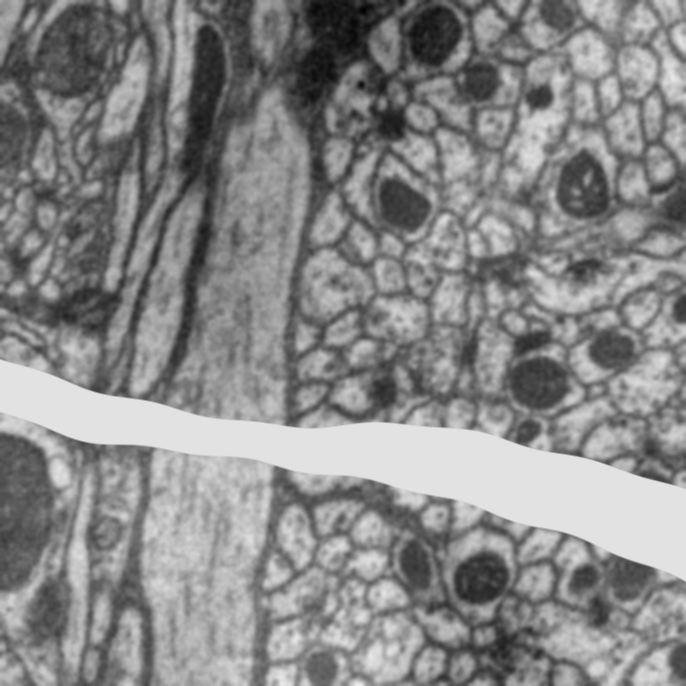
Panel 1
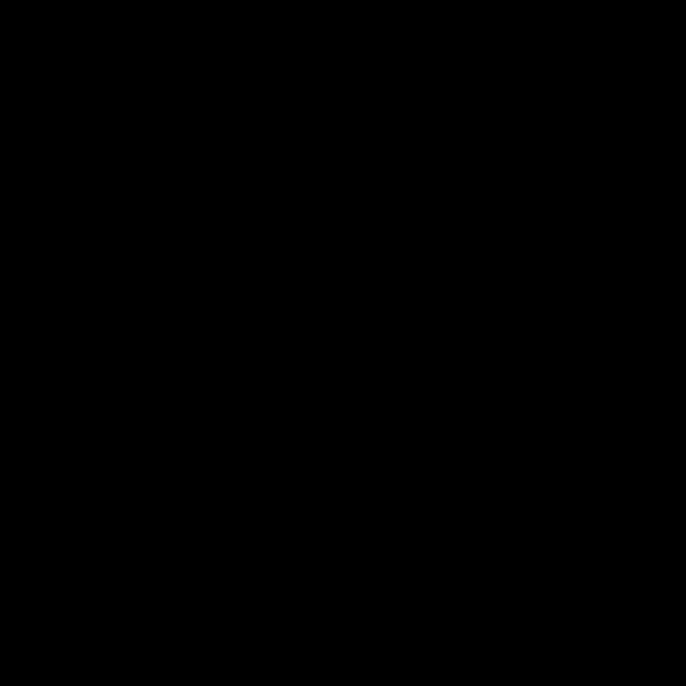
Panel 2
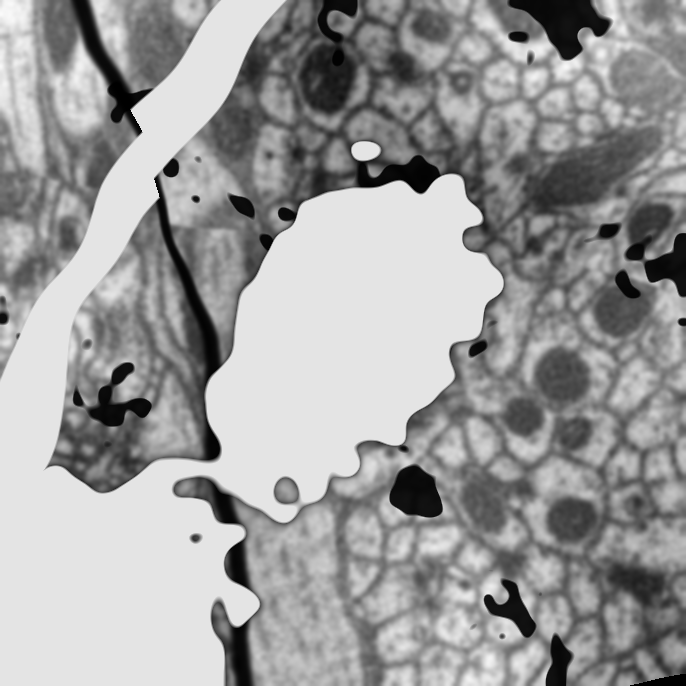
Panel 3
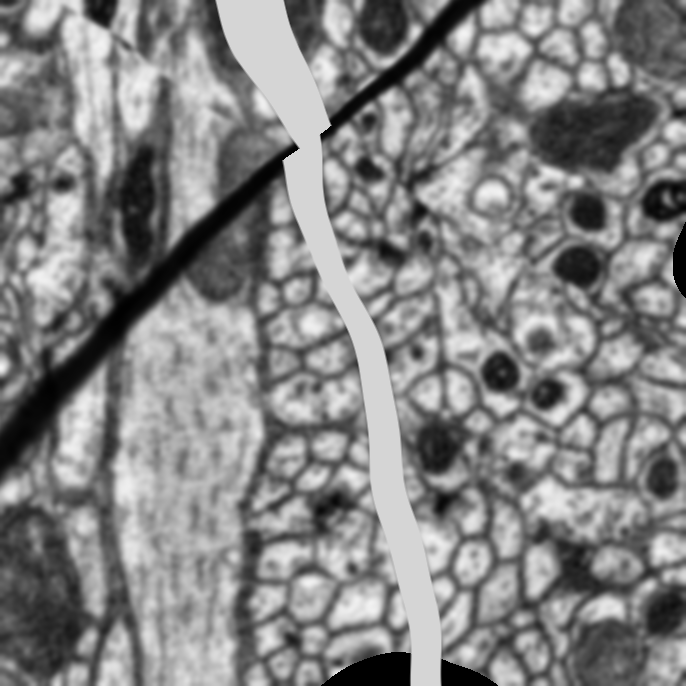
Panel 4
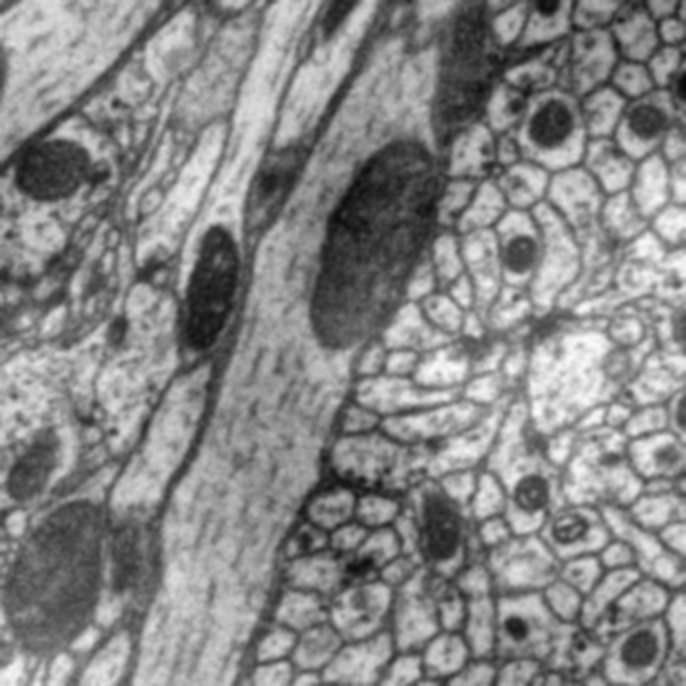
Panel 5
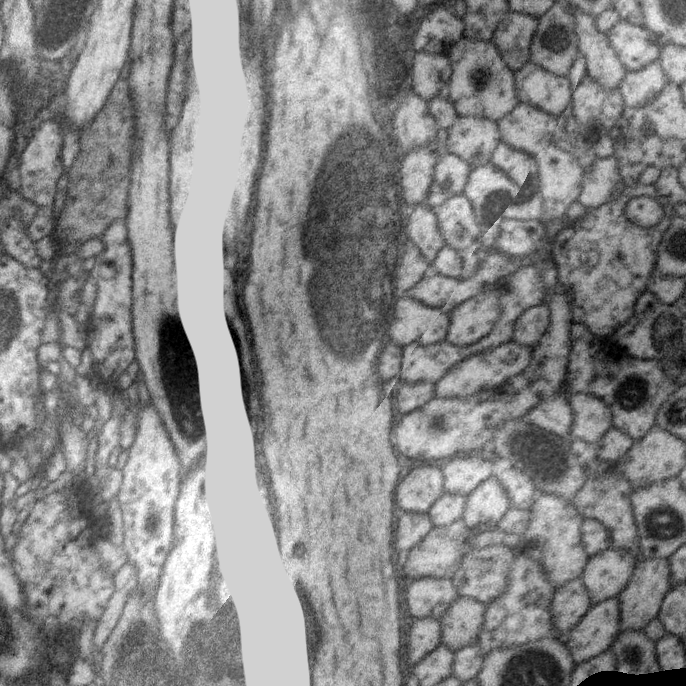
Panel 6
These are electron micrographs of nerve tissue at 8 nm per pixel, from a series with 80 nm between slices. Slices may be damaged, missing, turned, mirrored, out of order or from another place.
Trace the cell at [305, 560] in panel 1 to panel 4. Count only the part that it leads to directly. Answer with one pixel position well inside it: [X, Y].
[287, 457]

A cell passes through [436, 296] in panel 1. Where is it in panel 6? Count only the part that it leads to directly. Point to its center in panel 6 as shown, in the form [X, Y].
[532, 324]

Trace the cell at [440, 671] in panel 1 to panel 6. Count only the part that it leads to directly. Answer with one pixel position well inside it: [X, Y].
[608, 573]

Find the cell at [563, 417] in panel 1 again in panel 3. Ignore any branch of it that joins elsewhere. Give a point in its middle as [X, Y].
[637, 381]

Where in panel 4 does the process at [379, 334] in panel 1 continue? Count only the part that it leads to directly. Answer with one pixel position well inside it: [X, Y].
[372, 273]

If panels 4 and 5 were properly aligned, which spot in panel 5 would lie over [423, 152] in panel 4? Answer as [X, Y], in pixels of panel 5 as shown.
[568, 301]

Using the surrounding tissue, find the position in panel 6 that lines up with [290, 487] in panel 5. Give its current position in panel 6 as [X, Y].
[378, 488]

